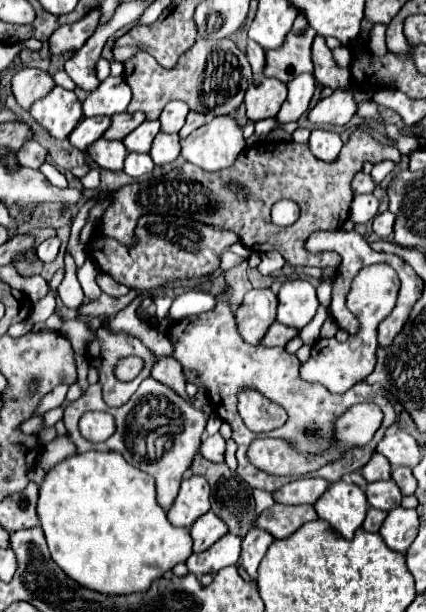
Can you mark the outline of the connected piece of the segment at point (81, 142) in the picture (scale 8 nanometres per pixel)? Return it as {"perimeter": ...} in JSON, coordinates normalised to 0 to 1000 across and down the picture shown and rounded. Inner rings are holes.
{"perimeter":[[[221,191],[221,194],[197,194],[169,217],[164,217],[164,234],[183,240],[188,247],[202,247],[207,237],[216,237],[225,227],[244,221],[244,214],[258,208],[258,191]]]}

